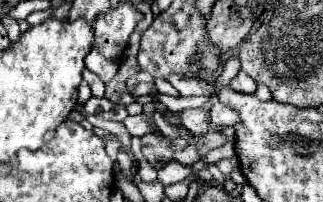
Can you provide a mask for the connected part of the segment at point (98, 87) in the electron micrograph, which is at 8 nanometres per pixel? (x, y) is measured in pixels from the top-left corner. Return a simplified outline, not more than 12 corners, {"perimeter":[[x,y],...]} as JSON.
{"perimeter":[[84,70],[92,96],[104,96],[104,82],[94,72]]}

